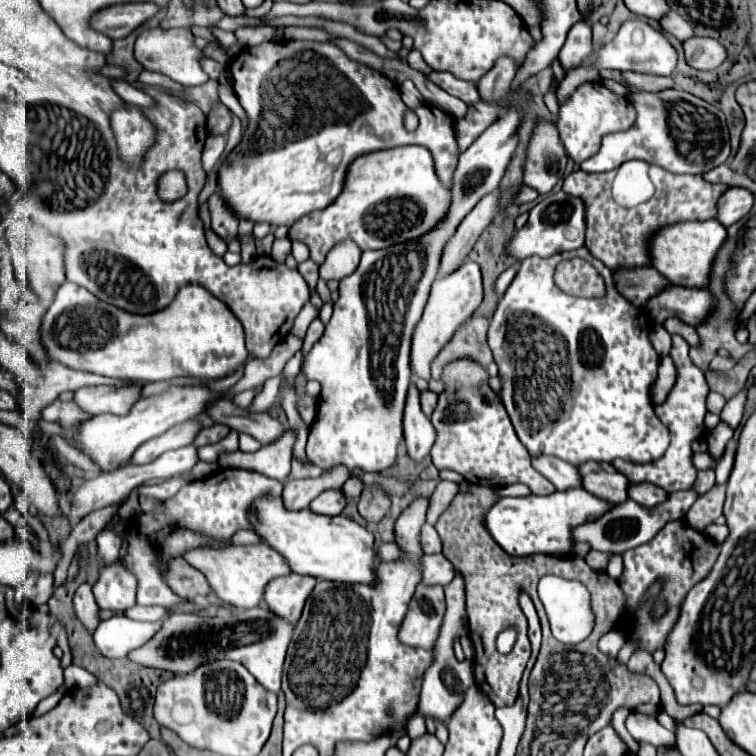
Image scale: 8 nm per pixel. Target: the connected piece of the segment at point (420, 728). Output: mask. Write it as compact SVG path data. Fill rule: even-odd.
M414 713L414 717L410 717L410 721L406 723L406 733L410 735L410 739L422 737L426 733L426 725L424 725L424 717L420 713Z

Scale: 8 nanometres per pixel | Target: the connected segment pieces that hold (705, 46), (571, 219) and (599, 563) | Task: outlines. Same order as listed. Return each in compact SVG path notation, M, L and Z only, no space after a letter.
M690 37L682 43L686 63L698 71L716 69L726 59L726 49L710 37Z
M564 191L550 193L540 199L530 211L530 217L522 229L514 233L514 237L506 243L506 253L516 261L522 261L530 255L552 257L552 253L572 251L584 245L584 203L578 197L566 195Z
M592 549L592 551L586 555L586 563L588 563L594 571L604 571L606 565L608 565L608 561L610 561L610 557L612 557L612 553L598 553L598 551Z

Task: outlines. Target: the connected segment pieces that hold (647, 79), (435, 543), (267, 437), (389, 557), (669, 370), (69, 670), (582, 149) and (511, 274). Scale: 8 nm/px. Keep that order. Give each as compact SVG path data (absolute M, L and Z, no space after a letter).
M626 71L624 77L630 85L634 85L640 91L662 91L662 89L674 87L672 77L656 77L656 75L644 75L644 73L634 73L634 71Z
M432 525L422 527L422 547L426 553L442 553L442 541Z
M220 399L216 401L212 407L206 409L206 413L222 425L228 425L230 429L236 429L240 433L248 433L254 439L258 439L262 445L268 445L272 441L276 441L284 427L282 423L278 423L276 419L272 419L266 413L252 413L248 409L242 409L238 405L234 405L232 401Z
M382 543L382 545L378 547L378 557L380 557L380 561L394 561L398 555L400 555L400 551L398 551L398 547L396 547L394 543Z
M662 357L660 369L658 369L658 379L656 379L654 389L652 389L652 401L656 405L666 401L666 397L668 397L670 389L674 387L674 383L676 383L676 367L674 367L670 357Z
M68 665L64 669L64 683L68 689L76 689L76 687L88 687L88 685L96 683L96 679L86 669L82 669L78 665Z
M596 81L596 83L580 85L578 91L564 105L560 105L560 117L556 121L556 127L560 131L560 139L564 143L566 155L580 165L600 149L600 141L604 135L614 131L626 131L634 125L634 121L636 121L636 113L628 97L618 97L608 87Z
M514 265L514 267L508 267L496 280L496 293L498 293L498 297L500 295L504 295L504 291L508 289L508 285L512 283L512 279L516 277L516 271L518 271L518 265Z

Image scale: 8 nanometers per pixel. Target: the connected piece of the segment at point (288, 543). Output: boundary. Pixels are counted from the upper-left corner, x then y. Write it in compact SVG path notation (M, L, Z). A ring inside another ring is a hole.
M258 497L254 501L254 513L250 513L250 525L254 525L254 533L268 543L274 551L278 551L286 563L290 565L290 571L298 575L312 575L316 579L330 579L330 581L344 581L344 583L372 583L374 577L374 565L376 565L376 545L374 537L368 529L358 525L352 519L346 517L328 517L328 515L316 515L310 509L302 511L288 511L282 505L282 497Z

